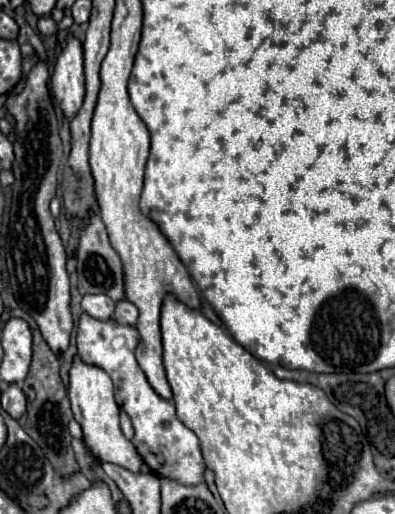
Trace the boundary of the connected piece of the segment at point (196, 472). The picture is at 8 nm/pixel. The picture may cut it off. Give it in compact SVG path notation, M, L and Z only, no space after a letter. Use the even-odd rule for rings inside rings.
M82 313L78 323L78 353L86 363L102 367L114 381L116 403L130 415L134 425L134 447L148 463L156 477L170 477L182 485L198 485L204 481L204 459L194 431L190 431L178 417L172 401L162 399L146 381L146 375L136 363L134 351L138 345L138 331L118 321L98 321Z

